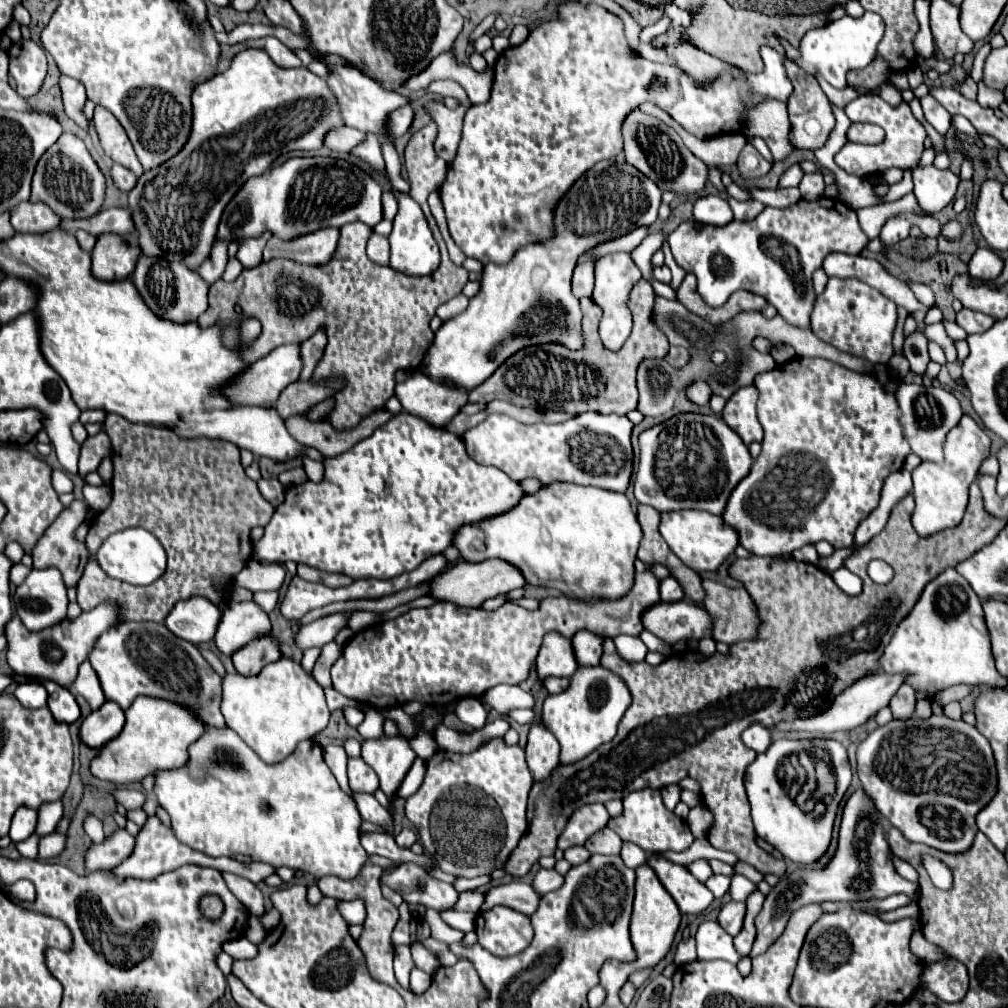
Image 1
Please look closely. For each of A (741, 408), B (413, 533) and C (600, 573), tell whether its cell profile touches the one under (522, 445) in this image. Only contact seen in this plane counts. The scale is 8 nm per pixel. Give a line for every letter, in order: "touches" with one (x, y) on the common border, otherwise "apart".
A: apart
B: touches (485, 464)
C: touches (585, 485)

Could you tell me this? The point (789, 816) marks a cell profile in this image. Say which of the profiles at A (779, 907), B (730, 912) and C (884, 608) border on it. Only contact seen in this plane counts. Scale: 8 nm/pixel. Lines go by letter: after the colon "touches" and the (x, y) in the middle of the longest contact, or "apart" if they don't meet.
A: touches (803, 865)
B: apart
C: touches (747, 797)

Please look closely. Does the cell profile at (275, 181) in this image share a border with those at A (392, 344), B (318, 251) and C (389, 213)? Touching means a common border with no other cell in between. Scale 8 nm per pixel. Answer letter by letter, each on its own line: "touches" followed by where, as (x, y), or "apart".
A: touches (356, 221)
B: touches (304, 234)
C: touches (381, 205)

